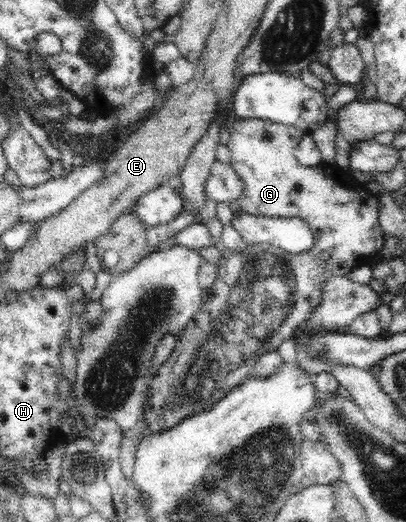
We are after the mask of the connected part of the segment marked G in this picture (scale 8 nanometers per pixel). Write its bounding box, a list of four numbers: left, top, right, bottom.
[142,114,387,433]

